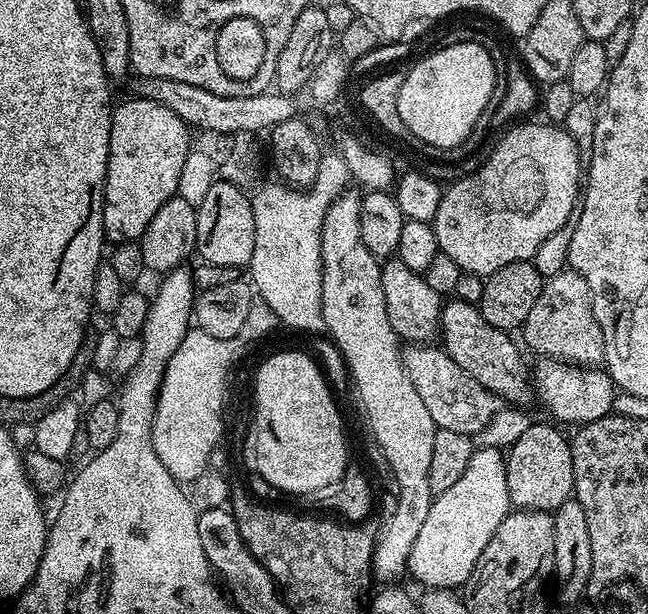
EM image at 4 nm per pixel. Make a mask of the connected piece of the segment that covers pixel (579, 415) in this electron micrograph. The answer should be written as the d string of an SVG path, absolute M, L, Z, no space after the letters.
M547 358L541 359L539 363L536 376L534 372L535 399L537 401L540 399L541 406L550 415L557 416L552 418L559 421L561 425L589 424L613 411L612 399L618 396L618 389L613 384L611 376L605 374L599 367L581 366Z

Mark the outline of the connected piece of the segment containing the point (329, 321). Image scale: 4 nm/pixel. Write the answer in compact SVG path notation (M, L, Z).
M345 191L328 207L328 213L322 226L322 318L326 332L332 335L338 351L344 355L344 364L352 375L352 384L356 387L356 396L364 407L364 416L368 419L368 428L396 479L396 488L400 497L392 508L392 513L381 523L376 535L375 551L372 554L371 567L376 568L380 576L392 576L407 561L408 554L414 546L414 538L426 522L426 514L430 514L430 506L434 493L430 490L430 454L434 447L436 423L430 418L430 410L426 410L422 398L418 398L418 390L414 390L414 382L406 374L404 364L400 361L401 349L396 348L398 337L390 326L390 318L386 314L386 298L382 298L382 280L380 278L381 261L370 254L362 242L360 229L360 196Z

